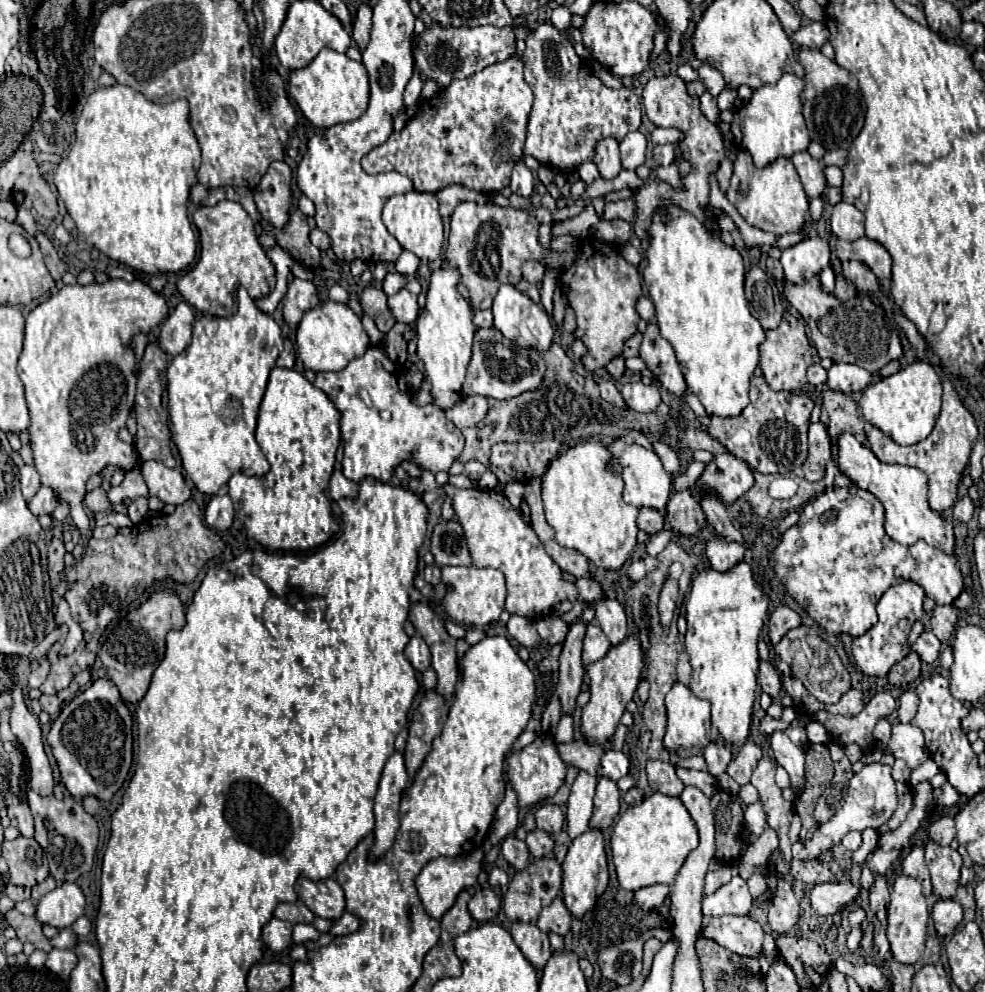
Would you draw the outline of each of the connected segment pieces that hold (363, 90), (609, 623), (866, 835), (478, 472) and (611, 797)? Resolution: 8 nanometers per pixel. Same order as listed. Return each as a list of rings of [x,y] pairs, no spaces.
[[[322,49],[318,57],[298,71],[290,73],[288,93],[304,117],[316,127],[334,127],[358,119],[368,107],[368,75],[362,63],[348,59],[344,53]]]
[[[608,597],[596,603],[596,619],[594,619],[612,645],[618,645],[626,637],[626,613],[618,601]]]
[[[872,829],[862,831],[862,845],[852,853],[852,859],[858,863],[864,863],[866,857],[878,847],[878,837],[880,837],[878,831],[872,831]]]
[[[468,461],[464,465],[464,475],[470,477],[472,481],[478,481],[484,475],[484,471],[486,471],[486,467],[480,461]]]
[[[600,777],[596,785],[596,795],[594,795],[594,815],[590,821],[590,827],[598,829],[608,829],[614,821],[614,817],[620,811],[620,789],[616,781],[608,777]]]

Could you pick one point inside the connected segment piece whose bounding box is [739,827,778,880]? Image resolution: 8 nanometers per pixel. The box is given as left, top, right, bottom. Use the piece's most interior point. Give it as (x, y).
(755, 858)

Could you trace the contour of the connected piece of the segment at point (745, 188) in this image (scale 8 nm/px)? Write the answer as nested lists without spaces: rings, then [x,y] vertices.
[[[740,149],[734,161],[734,173],[730,179],[730,187],[726,191],[728,201],[740,211],[740,215],[752,227],[760,227],[762,231],[770,231],[776,235],[784,235],[790,231],[800,231],[808,217],[808,195],[792,167],[792,161],[786,157],[778,157],[766,167],[756,167],[746,149]]]

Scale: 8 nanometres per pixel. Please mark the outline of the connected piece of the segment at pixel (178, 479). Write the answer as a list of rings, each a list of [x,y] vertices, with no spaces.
[[[146,461],[140,465],[140,469],[150,495],[158,497],[160,501],[180,505],[192,497],[192,489],[178,469],[168,469],[158,461]]]

